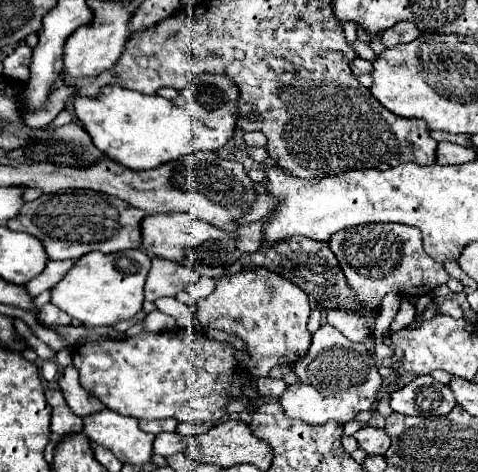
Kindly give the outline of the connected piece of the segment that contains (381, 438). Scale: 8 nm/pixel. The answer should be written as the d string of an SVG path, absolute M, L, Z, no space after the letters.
M362 427L354 437L360 443L360 449L364 449L368 455L384 455L390 447L390 437L384 433L384 429Z

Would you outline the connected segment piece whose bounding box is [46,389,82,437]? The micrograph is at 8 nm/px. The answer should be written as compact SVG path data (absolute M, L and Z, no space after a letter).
M46 391L46 403L52 407L52 433L64 437L64 435L72 435L72 433L82 433L82 419L76 417L70 407L66 405L64 397L60 391Z

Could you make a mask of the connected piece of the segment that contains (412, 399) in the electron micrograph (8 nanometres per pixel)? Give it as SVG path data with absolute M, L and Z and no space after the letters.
M420 375L390 395L390 407L402 415L448 415L456 405L452 391L432 375Z

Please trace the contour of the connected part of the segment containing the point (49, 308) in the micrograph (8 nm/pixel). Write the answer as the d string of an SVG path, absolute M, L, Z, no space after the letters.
M46 303L40 313L38 313L38 321L42 327L52 329L52 327L60 327L60 325L72 325L72 317L68 317L64 311L60 311L56 305Z

